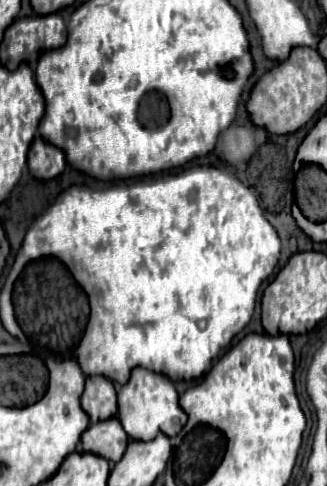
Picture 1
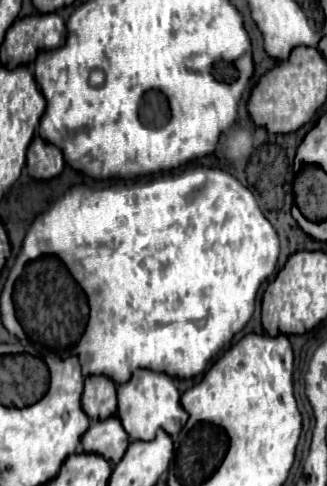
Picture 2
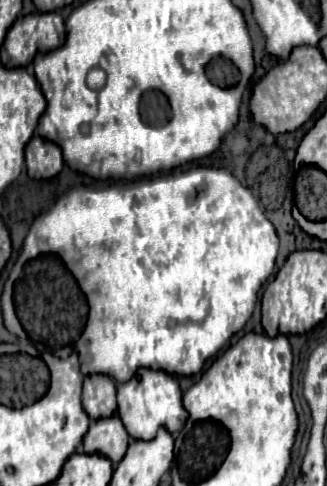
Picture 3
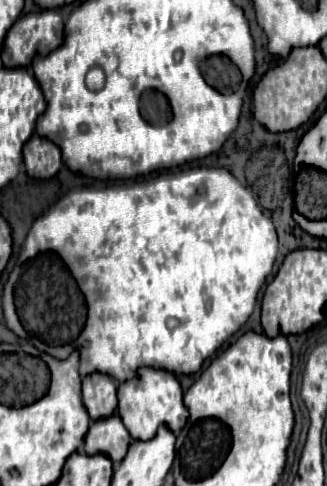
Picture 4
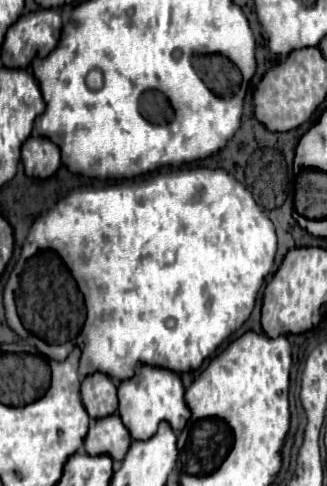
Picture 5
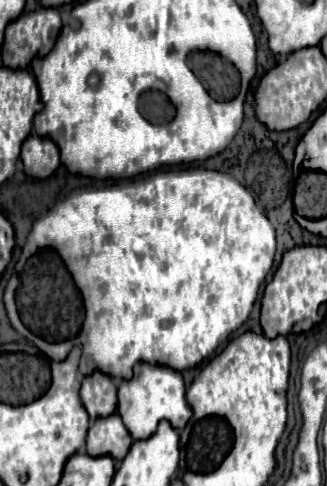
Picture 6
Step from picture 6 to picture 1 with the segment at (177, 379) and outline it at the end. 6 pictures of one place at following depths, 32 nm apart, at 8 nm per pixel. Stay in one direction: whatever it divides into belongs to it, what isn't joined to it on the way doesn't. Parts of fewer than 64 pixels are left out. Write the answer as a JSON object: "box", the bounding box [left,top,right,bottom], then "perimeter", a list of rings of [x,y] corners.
{"box":[118,368,186,440],"perimeter":[[[134,368],[128,384],[118,392],[118,420],[132,440],[152,440],[158,432],[174,438],[186,424],[186,414],[178,404],[178,392],[172,380],[144,368]]]}

